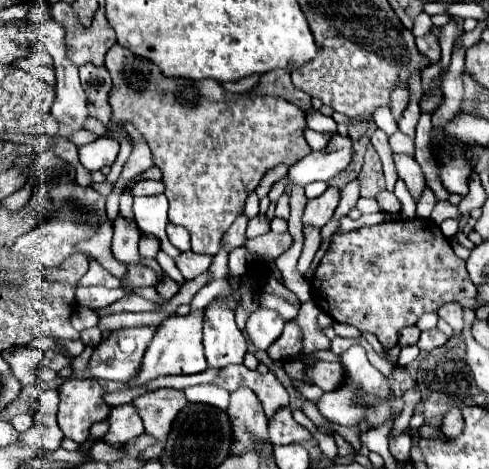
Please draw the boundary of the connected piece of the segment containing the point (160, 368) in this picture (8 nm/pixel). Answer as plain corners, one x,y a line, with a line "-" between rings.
201,309
201,311
191,311
189,315
173,315
159,325
159,331
155,331
153,341
145,351
137,377
131,379
125,387
133,387
137,383
145,383
149,379
163,375
191,375
191,373
201,373
205,369
207,363
203,355
203,309

